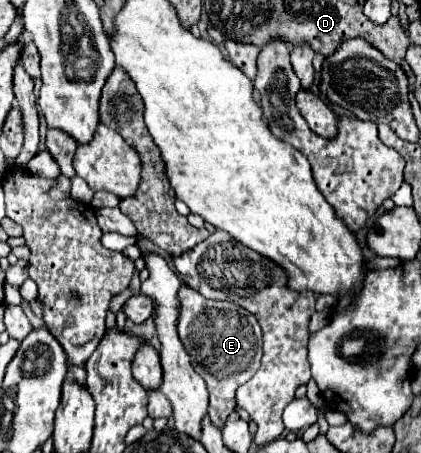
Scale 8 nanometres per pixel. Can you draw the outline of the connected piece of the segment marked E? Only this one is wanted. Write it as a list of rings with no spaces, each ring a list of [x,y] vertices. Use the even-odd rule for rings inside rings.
[[[182,286],[178,290],[180,314],[178,314],[178,338],[186,348],[194,370],[204,378],[210,392],[208,416],[214,426],[222,430],[226,416],[236,408],[236,388],[248,382],[260,368],[262,358],[262,332],[256,318],[242,306],[228,300],[208,300],[196,290]]]

